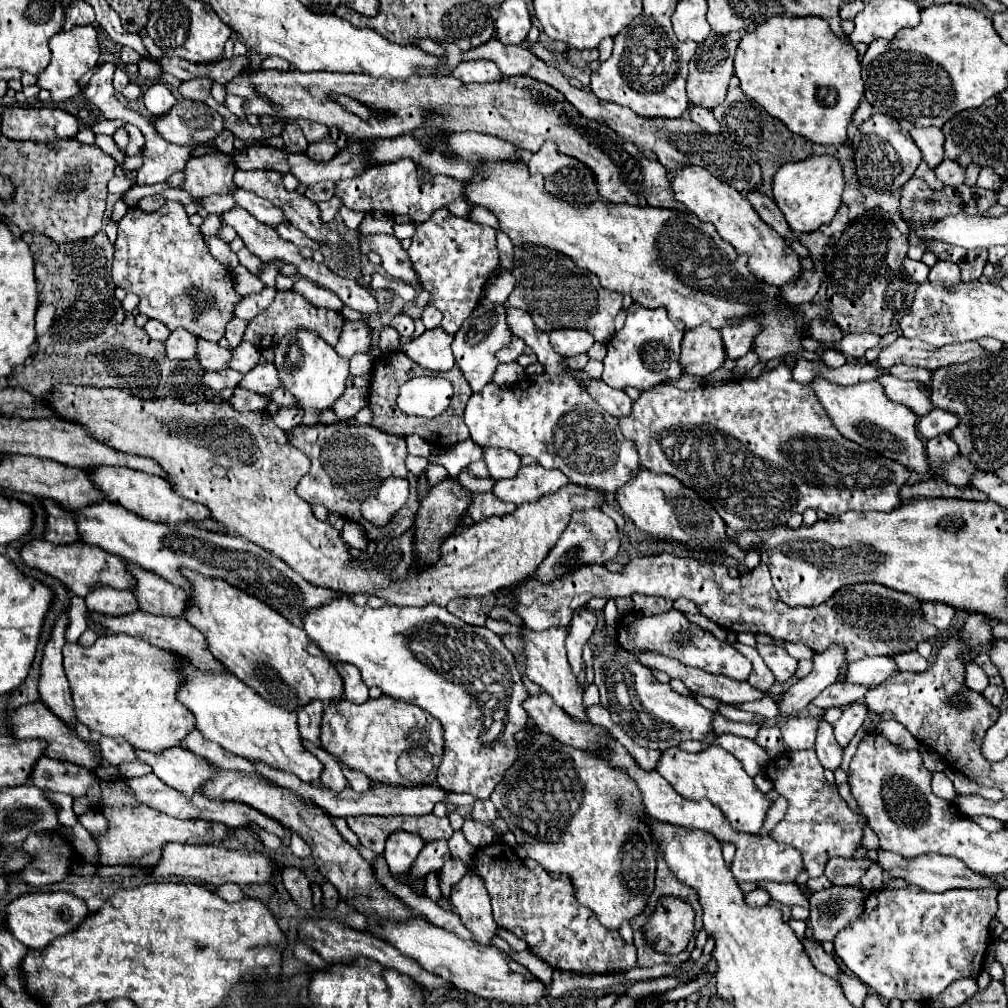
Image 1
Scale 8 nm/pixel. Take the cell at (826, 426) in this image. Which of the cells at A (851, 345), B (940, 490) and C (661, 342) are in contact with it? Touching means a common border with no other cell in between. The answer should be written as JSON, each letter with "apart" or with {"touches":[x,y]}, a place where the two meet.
{"A":"apart","B":{"touches":[898,492]},"C":{"touches":[654,386]}}

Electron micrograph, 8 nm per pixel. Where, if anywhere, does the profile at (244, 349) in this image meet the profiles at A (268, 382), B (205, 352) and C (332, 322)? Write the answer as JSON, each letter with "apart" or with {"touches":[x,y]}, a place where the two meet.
{"A":{"touches":[253,367]},"B":{"touches":[231,357]},"C":{"touches":[252,343]}}

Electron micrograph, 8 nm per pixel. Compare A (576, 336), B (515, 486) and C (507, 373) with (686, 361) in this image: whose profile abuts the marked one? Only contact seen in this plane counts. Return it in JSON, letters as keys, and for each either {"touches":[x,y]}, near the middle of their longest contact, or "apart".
{"A":"apart","B":"apart","C":"apart"}

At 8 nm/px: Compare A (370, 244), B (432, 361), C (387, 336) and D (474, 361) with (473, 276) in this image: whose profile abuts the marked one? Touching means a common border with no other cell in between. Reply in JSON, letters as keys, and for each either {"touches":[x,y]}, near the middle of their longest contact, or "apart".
{"A":{"touches":[413,267]},"B":{"touches":[446,331]},"C":"apart","D":{"touches":[467,317]}}

